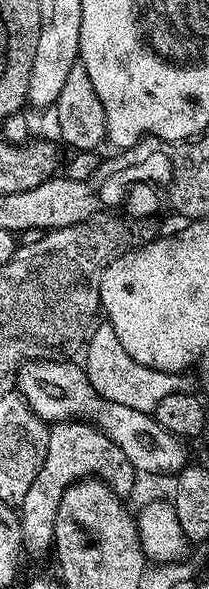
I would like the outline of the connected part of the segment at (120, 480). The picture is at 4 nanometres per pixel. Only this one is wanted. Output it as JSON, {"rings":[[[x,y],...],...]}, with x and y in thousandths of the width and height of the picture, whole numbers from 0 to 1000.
{"rings":[[[325,715],[316,718],[273,718],[239,727],[230,735],[234,752],[215,771],[211,788],[196,789],[191,801],[158,815],[158,823],[139,829],[105,856],[81,861],[91,869],[91,886],[110,891],[110,934],[134,944],[206,942],[249,934],[263,919],[263,879],[273,864],[292,857],[292,844],[359,820],[388,813],[431,813],[440,810],[493,815],[512,825],[550,832],[555,840],[608,844],[608,839],[646,827],[646,812],[656,801],[636,789],[617,789],[617,776],[579,769],[565,756],[478,732],[450,718],[411,715]]]}

